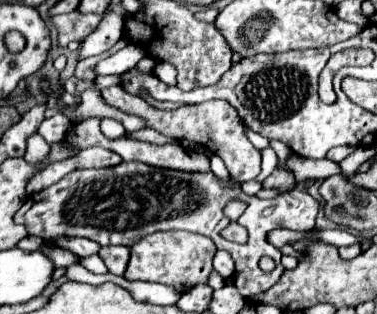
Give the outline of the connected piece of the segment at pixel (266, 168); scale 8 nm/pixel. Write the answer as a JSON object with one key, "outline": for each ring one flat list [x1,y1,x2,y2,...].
{"outline":[[263,150,261,152,263,156,263,164,261,164,261,173,255,178,258,182,263,182,267,176,271,176,271,172,277,168,279,160,277,160,277,154,273,150]]}

